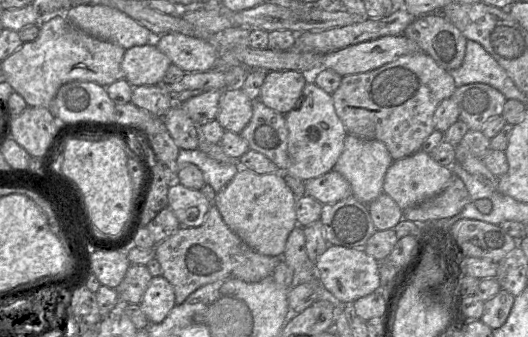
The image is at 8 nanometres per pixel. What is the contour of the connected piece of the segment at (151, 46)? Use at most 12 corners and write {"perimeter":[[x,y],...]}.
{"perimeter":[[149,44],[127,49],[121,69],[131,86],[162,84],[170,59]]}

